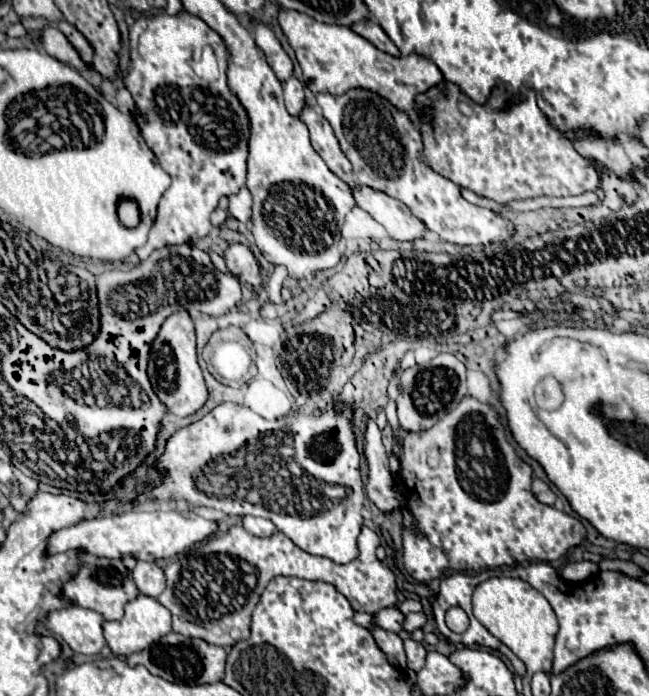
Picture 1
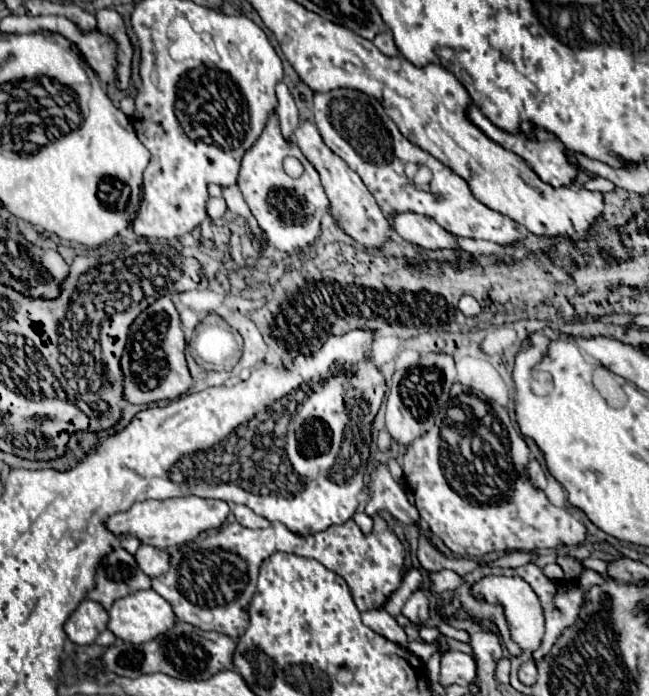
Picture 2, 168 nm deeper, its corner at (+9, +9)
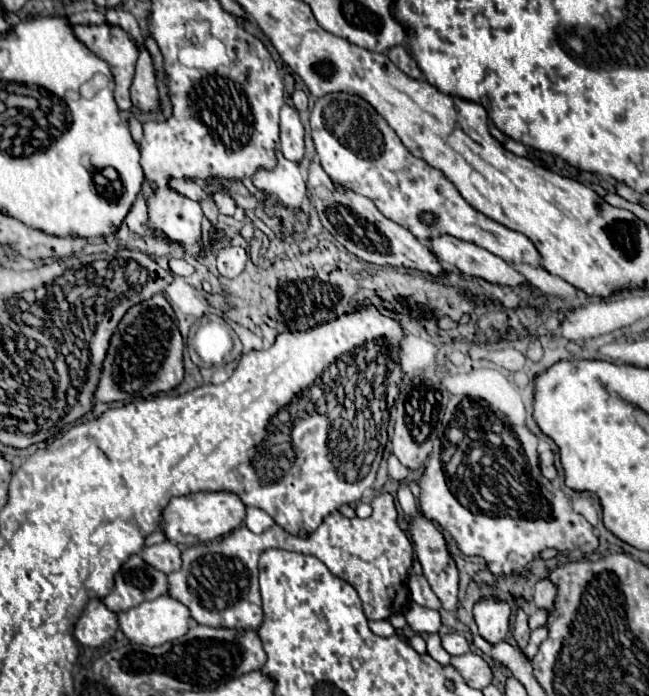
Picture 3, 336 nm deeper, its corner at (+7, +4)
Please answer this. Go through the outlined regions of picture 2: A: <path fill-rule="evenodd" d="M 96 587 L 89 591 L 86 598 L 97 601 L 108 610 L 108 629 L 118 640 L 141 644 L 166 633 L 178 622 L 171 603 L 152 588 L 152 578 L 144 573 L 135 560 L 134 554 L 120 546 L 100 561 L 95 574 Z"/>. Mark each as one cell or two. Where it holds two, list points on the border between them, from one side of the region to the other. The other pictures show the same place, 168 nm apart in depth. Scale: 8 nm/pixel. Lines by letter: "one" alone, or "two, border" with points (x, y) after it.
A: two, border (151, 588), (135, 590), (126, 594), (118, 598), (107, 609)

